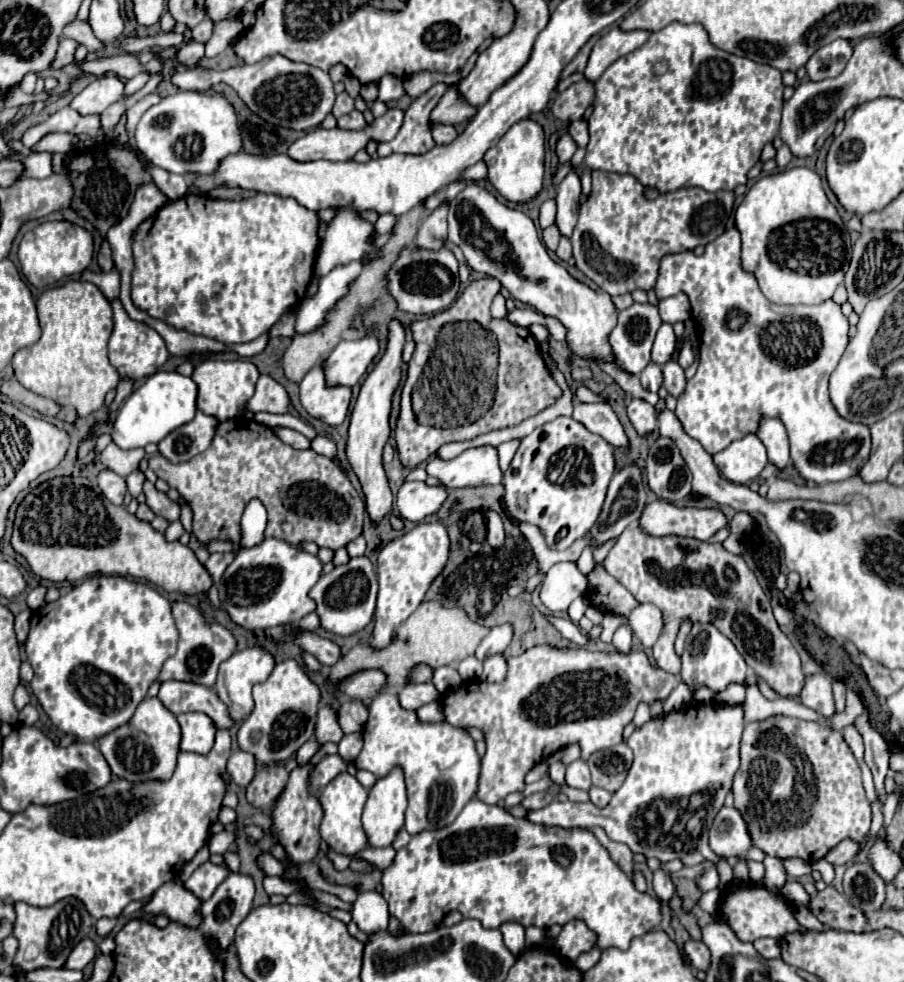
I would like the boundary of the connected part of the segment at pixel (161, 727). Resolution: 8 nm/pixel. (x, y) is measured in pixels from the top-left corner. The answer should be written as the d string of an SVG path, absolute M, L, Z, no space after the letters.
M146 698L140 702L140 708L136 710L136 716L130 720L130 724L116 728L116 732L110 732L104 736L104 740L98 740L98 748L104 752L104 758L118 778L138 784L168 780L172 776L180 752L180 738L182 734L176 716L158 698Z

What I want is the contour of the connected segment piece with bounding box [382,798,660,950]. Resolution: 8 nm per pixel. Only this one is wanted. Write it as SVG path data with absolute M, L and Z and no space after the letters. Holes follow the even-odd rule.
M476 798L476 800L470 800L470 802L464 806L464 810L460 812L460 816L456 818L456 822L450 824L448 828L440 828L440 830L436 830L436 832L420 832L420 836L412 836L410 842L408 842L408 846L402 848L402 850L398 850L394 864L392 864L388 870L384 870L382 886L386 886L386 894L382 892L382 896L384 896L384 900L388 902L390 914L392 914L394 918L398 918L400 924L402 924L408 932L428 932L428 930L434 928L434 922L440 922L440 920L442 920L448 912L452 912L452 910L462 912L464 918L474 918L474 920L478 920L484 928L498 928L498 926L504 924L504 922L518 922L518 924L522 924L522 926L526 926L526 928L528 928L528 926L538 926L538 928L544 928L544 930L546 930L546 928L552 926L552 924L564 926L564 924L570 922L570 920L582 920L582 922L586 922L586 926L588 926L592 932L596 932L596 936L598 936L596 946L598 946L600 950L610 948L610 946L624 950L624 948L628 948L628 944L630 944L632 938L642 936L642 934L646 934L650 928L654 928L656 924L660 924L660 904L658 904L654 898L650 898L648 894L640 894L640 892L634 888L634 884L628 880L628 876L614 864L614 860L610 858L608 850L596 840L596 836L594 836L590 830L582 830L582 828L564 830L564 828L556 828L556 826L532 824L532 822L526 820L526 818L516 818L516 816L512 816L512 814L510 814L508 810L504 810L502 806L488 806L488 804L480 802L478 798ZM496 832L498 832L502 838L494 838L492 834L496 834Z

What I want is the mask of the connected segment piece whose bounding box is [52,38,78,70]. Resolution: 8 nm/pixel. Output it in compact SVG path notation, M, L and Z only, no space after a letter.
M64 38L60 40L60 48L58 48L58 54L56 54L56 60L52 64L52 68L64 68L68 66L72 60L74 60L74 52L78 48L78 42L76 40L70 40L70 38Z

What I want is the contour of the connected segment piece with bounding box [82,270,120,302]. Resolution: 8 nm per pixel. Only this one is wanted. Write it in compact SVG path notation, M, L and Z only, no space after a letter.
M86 270L86 272L82 274L82 280L96 284L96 286L102 290L102 294L104 294L110 302L120 296L120 276L116 276L116 270L108 272L108 274L106 274L106 272L94 274L94 272Z

